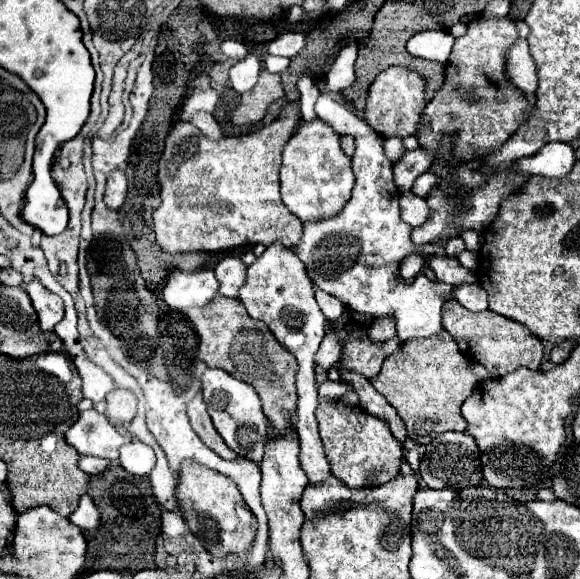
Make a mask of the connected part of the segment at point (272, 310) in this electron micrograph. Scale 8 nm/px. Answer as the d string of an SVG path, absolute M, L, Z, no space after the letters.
M278 242L270 244L262 256L258 256L246 268L246 282L238 290L240 302L246 306L250 318L262 320L282 346L286 346L298 360L298 408L296 408L296 432L300 438L300 464L312 484L318 484L330 476L330 464L324 454L324 446L318 434L318 422L314 410L318 406L318 386L314 378L314 352L318 350L326 320L314 298L314 284L308 278L304 264L290 248L282 248Z

